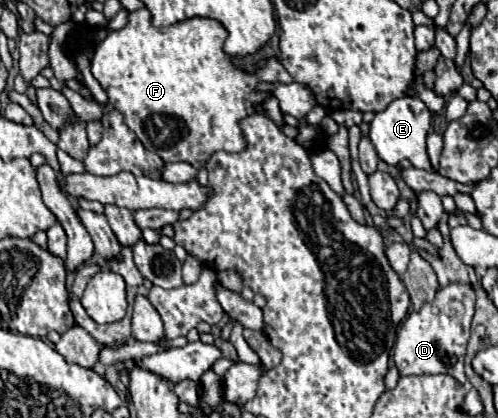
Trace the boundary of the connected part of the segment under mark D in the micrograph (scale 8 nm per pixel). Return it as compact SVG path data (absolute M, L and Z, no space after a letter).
M447 285L439 289L431 303L425 303L421 311L413 311L397 329L397 341L393 347L393 361L399 369L399 377L407 375L435 375L447 373L459 383L467 383L463 371L463 359L469 341L469 323L475 311L475 297L469 285Z

